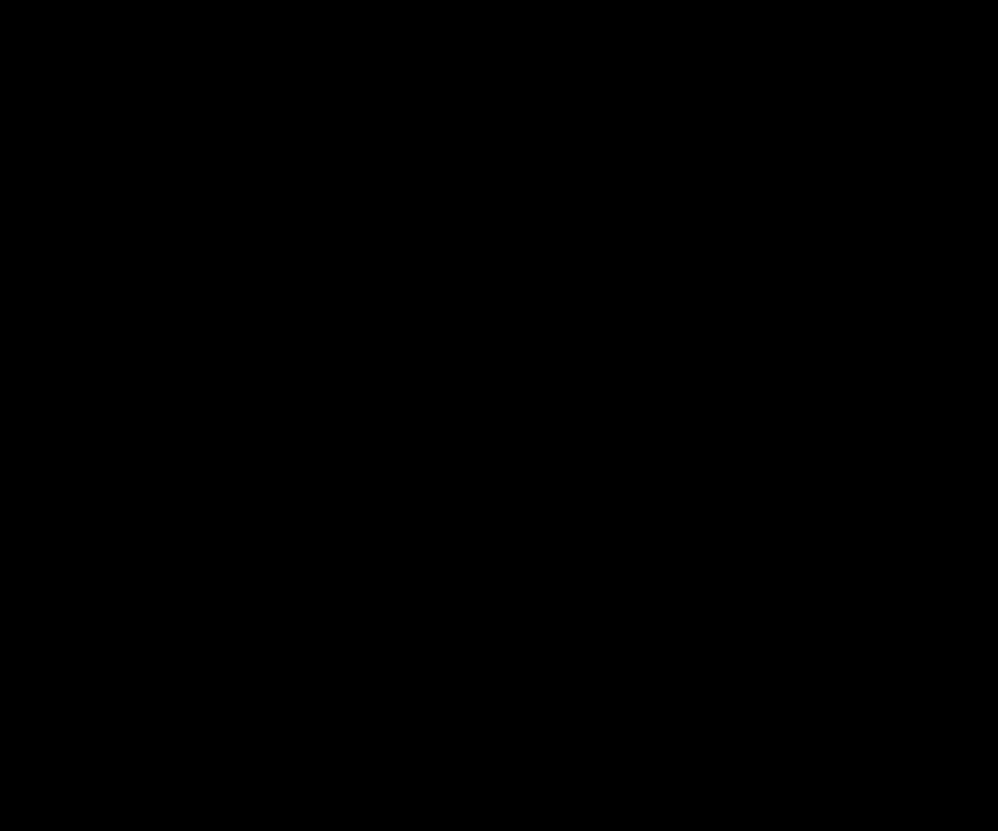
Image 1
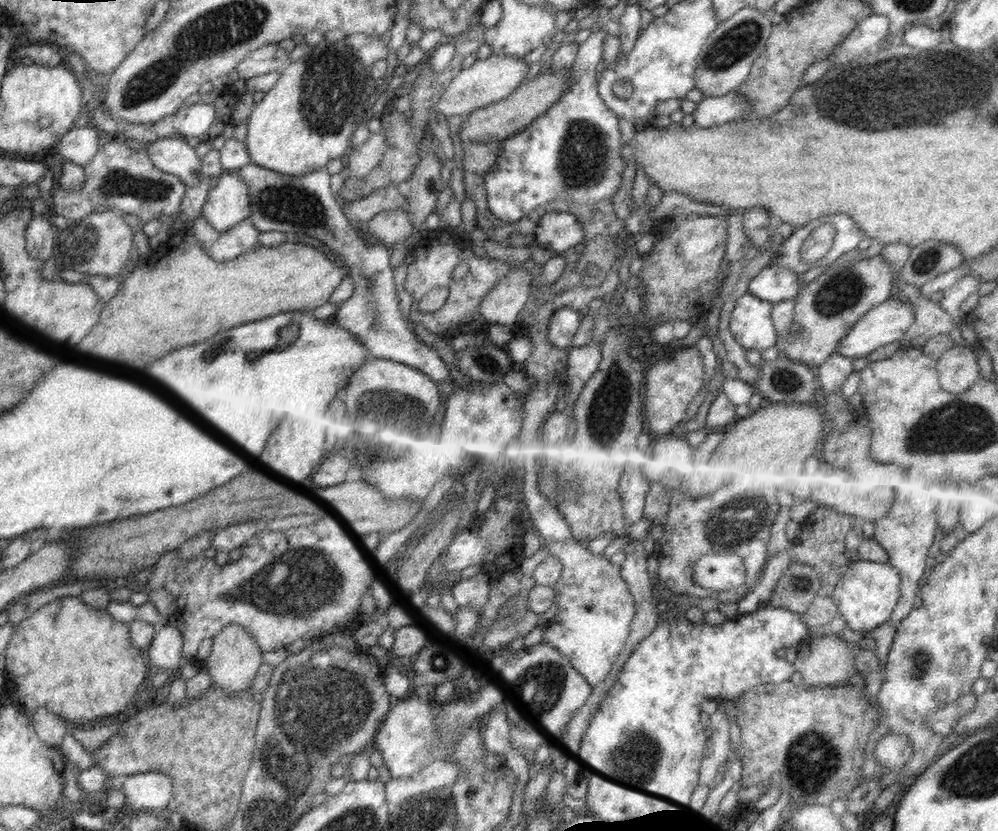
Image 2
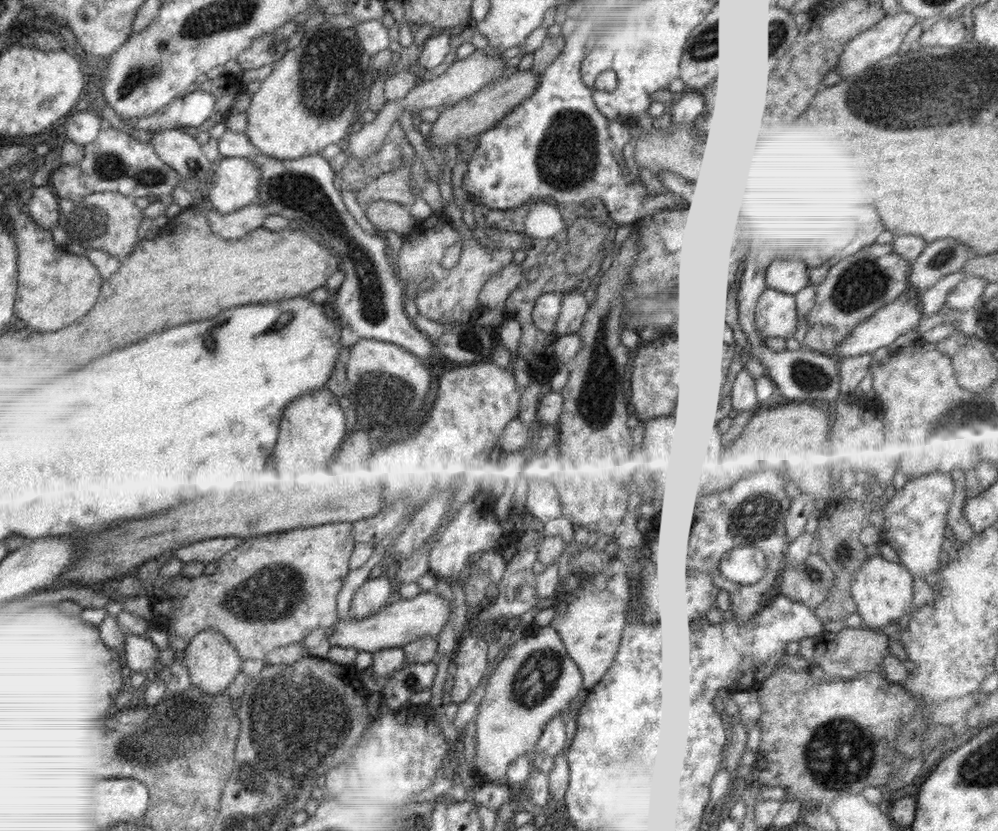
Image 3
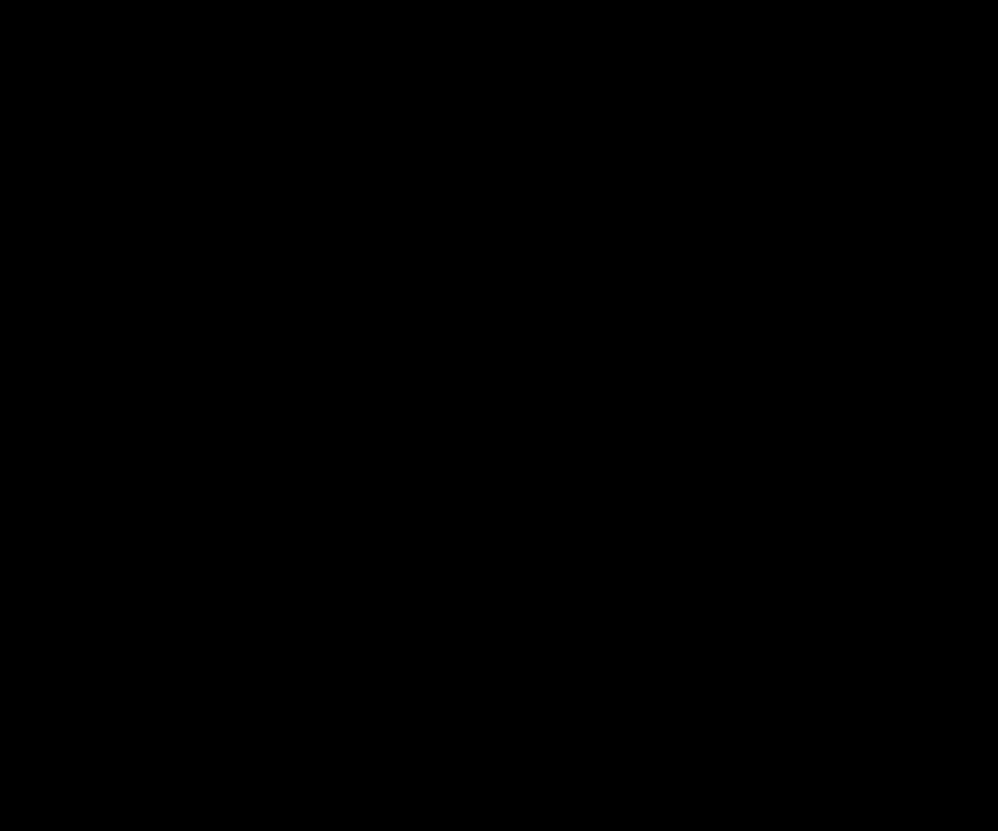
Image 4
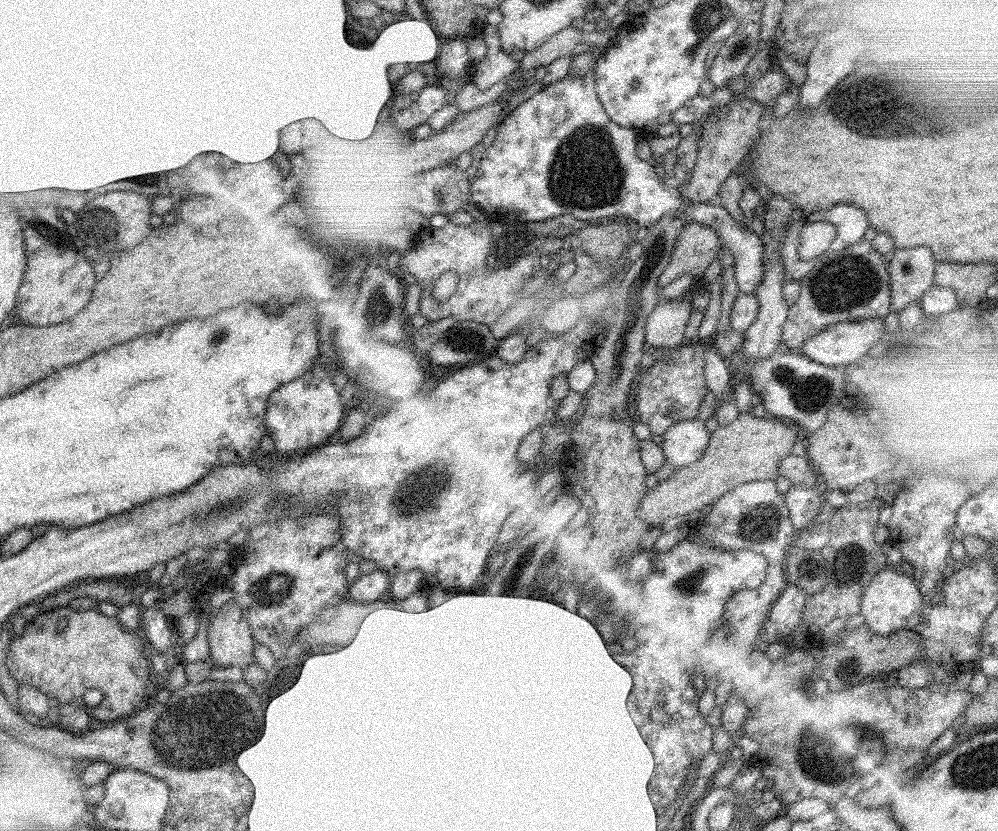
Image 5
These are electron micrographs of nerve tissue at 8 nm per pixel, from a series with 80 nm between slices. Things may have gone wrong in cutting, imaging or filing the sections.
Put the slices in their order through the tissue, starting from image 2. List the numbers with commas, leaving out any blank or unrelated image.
2, 3, 5

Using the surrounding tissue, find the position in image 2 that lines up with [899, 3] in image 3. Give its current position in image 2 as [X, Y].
[875, 5]

